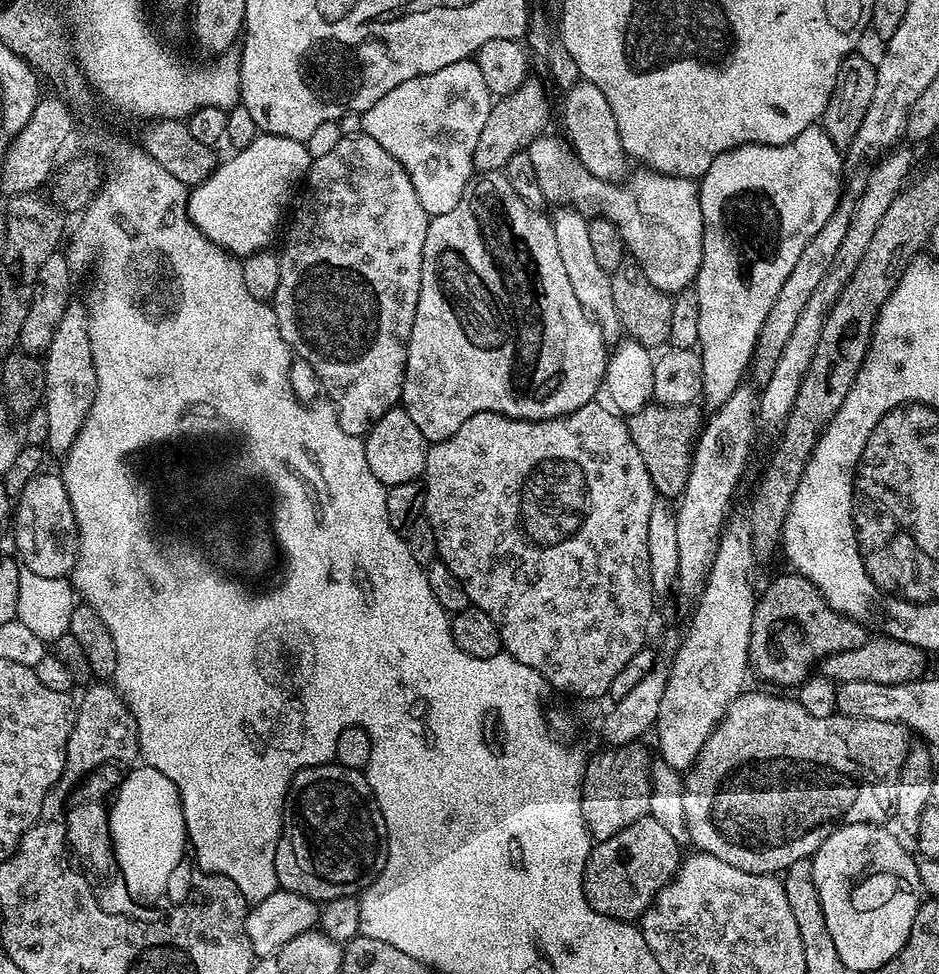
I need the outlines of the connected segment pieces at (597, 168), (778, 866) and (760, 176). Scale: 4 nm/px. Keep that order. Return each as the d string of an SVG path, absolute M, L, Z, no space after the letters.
M582 78L563 96L564 101L560 104L560 116L564 119L563 135L580 165L599 180L623 181L629 171L630 160L624 155L618 122L614 122L614 110L610 110L610 102L606 102L602 90Z
M751 690L741 692L736 697L736 701L728 707L726 714L710 734L710 738L706 738L698 758L683 777L682 807L686 812L686 830L691 847L706 854L714 854L714 858L722 858L722 862L730 862L730 866L738 866L738 870L771 876L787 872L790 866L794 866L794 862L813 857L823 840L836 828L852 823L883 825L890 820L892 811L895 809L895 792L899 784L899 774L910 749L908 736L910 737L909 729L903 724L839 714L814 718L814 714L810 714L800 705L799 699L787 700L784 696L771 696L768 692L751 692Z
M813 126L802 130L802 134L798 134L798 138L785 144L743 144L737 148L731 148L729 152L718 154L718 158L714 158L714 162L710 162L710 170L706 170L706 174L699 177L698 187L704 237L702 238L702 260L694 287L698 294L698 351L702 358L702 386L704 387L702 400L703 403L709 404L709 409L715 410L722 406L722 402L726 402L726 398L730 398L730 394L734 392L737 385L745 379L752 363L752 351L756 348L758 334L762 330L762 322L766 322L766 314L770 314L770 306L774 306L774 298L778 298L778 290L782 290L786 278L790 278L790 270L794 270L798 257L802 255L802 250L806 250L810 238L814 234L818 234L818 230L822 230L822 226L826 226L830 214L834 214L840 205L842 189L846 184L844 164L846 165L845 157L842 155L841 149L837 148L831 140L830 135L824 132L822 127Z

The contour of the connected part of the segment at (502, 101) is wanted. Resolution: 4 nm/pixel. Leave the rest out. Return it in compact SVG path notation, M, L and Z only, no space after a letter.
M529 78L518 86L510 94L499 97L493 103L489 112L489 118L478 137L477 146L474 149L473 173L486 172L503 173L506 162L514 158L514 154L525 151L528 145L536 141L545 131L548 124L548 92L544 84L535 78Z

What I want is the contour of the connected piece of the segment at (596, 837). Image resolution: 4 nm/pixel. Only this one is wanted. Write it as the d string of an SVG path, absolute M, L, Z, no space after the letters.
M643 743L605 747L584 765L582 818L593 841L599 842L626 830L630 822L648 815L650 806L650 759Z

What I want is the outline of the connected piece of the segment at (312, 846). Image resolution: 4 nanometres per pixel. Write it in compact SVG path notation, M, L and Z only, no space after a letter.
M329 762L313 768L303 768L294 777L284 800L284 826L274 858L276 883L283 891L302 894L317 902L356 896L363 888L365 891L373 884L377 874L384 869L387 857L386 822L363 771Z

